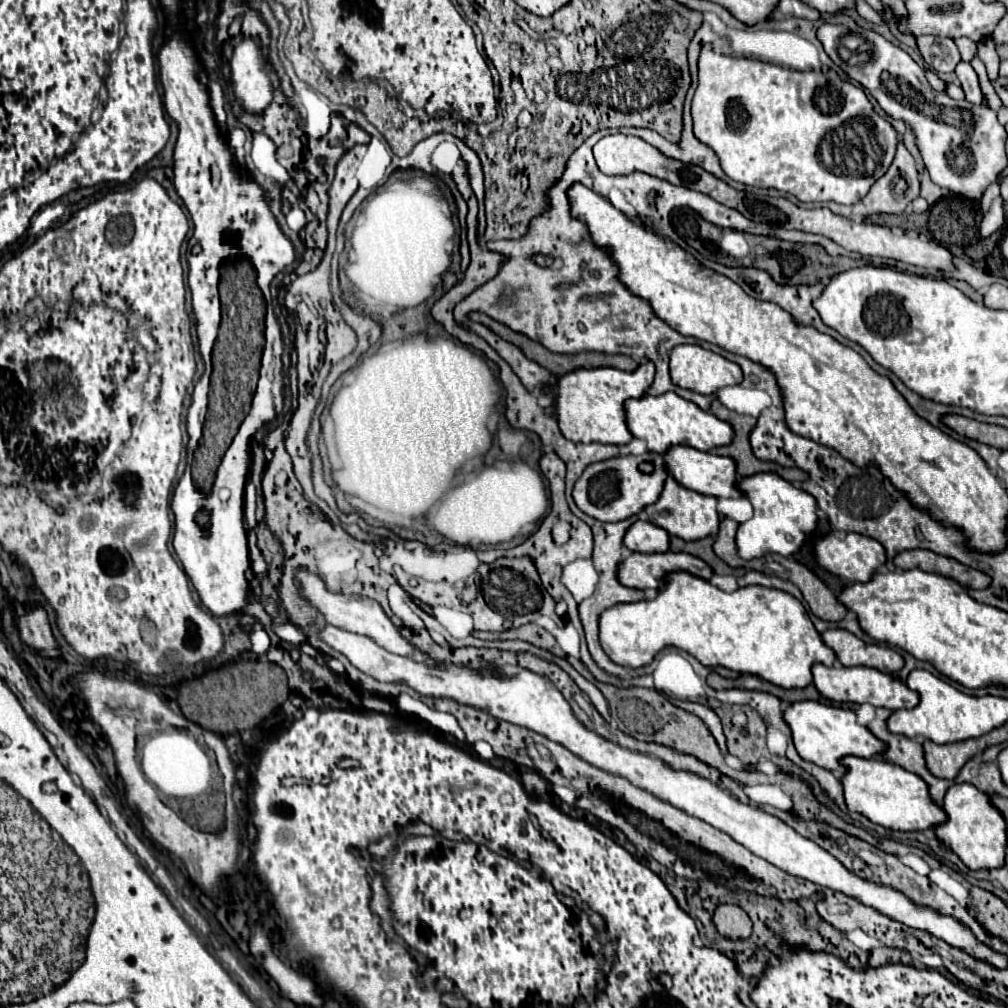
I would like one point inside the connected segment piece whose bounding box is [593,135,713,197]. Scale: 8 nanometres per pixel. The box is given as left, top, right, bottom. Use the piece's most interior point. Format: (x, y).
(615, 154)

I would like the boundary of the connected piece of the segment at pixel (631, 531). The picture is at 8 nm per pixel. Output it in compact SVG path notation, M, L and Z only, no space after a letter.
M635 521L627 529L623 545L635 553L663 553L669 549L669 535L649 521Z

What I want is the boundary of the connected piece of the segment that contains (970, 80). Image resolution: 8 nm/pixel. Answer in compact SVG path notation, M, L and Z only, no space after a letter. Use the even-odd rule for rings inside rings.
M961 61L961 63L955 67L955 75L957 75L959 81L961 81L961 87L963 87L963 91L965 91L965 99L971 101L973 105L979 105L979 103L983 101L983 95L981 95L981 89L979 89L977 73L975 73L975 69L971 67L971 63Z

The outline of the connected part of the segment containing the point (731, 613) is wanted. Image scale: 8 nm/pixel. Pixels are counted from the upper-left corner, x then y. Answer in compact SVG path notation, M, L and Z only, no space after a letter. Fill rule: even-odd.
M687 571L667 573L665 583L663 587L659 587L655 599L617 603L605 609L599 615L599 643L607 657L621 667L645 667L665 647L677 647L693 655L705 667L725 667L743 675L757 675L773 685L787 689L809 685L813 663L823 663L827 667L835 663L835 653L821 641L805 607L793 595L761 585L747 585L727 593L711 585L707 579L701 579Z

